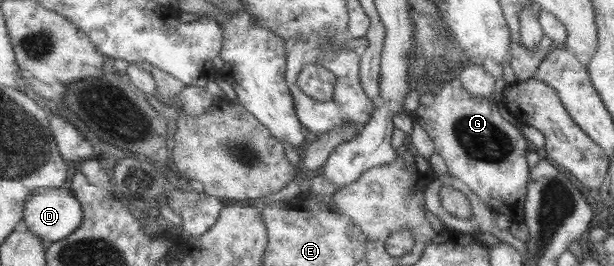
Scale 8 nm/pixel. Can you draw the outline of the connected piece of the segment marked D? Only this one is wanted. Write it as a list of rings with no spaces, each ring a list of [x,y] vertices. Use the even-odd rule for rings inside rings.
[[[47,187],[28,199],[22,227],[49,244],[75,233],[84,219],[83,205],[71,187]]]

